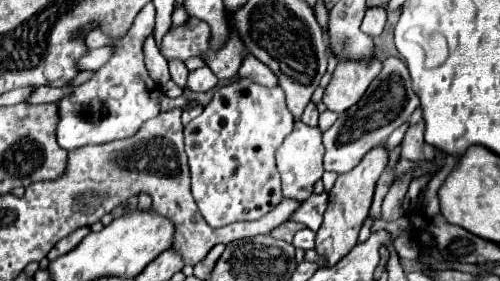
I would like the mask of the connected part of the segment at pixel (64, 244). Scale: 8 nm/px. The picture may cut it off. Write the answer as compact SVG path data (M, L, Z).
M80 227L80 229L76 229L74 233L70 233L68 237L64 237L62 241L58 241L58 245L52 247L52 251L48 253L48 261L54 261L54 259L58 259L60 255L68 253L70 249L74 249L88 233L90 233L90 227Z

